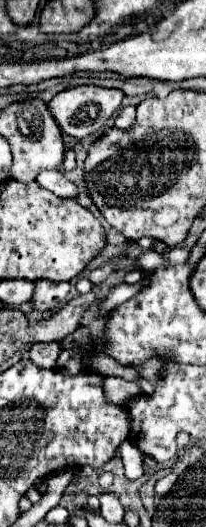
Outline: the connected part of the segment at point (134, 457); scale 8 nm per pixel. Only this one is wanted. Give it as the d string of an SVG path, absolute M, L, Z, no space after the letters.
M125 439L125 443L121 443L119 449L121 449L127 479L139 479L141 475L145 475L145 461L141 451L137 451L137 447L129 439Z

